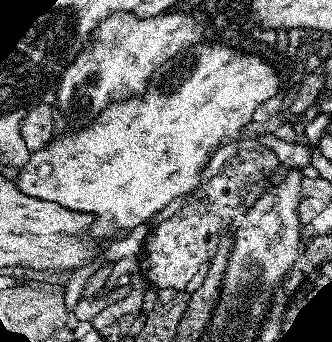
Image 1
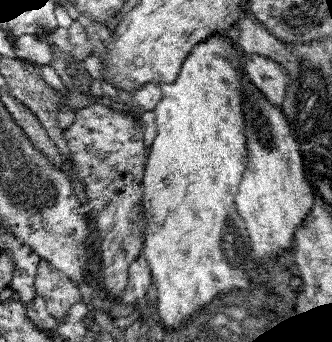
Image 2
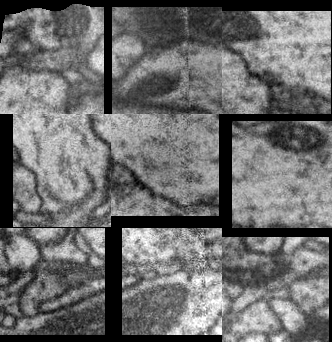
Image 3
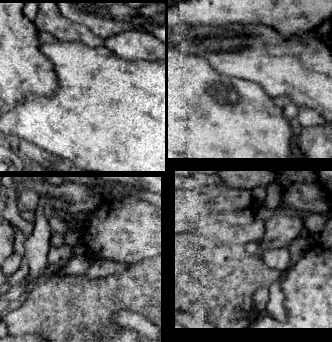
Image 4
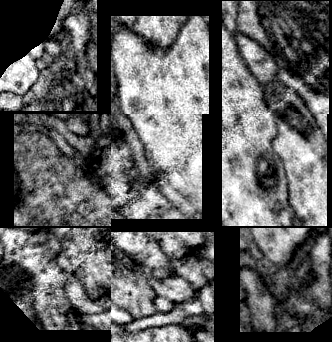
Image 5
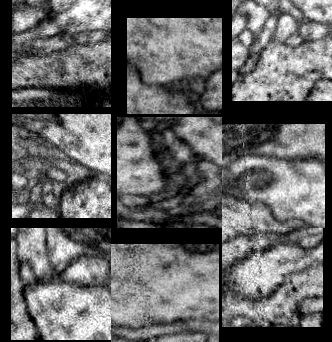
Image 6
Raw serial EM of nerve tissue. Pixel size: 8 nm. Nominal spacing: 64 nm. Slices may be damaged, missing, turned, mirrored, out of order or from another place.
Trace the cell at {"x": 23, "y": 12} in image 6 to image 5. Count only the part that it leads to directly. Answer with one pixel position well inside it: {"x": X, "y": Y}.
{"x": 78, "y": 126}

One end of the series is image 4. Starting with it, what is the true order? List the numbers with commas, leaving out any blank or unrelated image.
4, 5, 6, 1, 2, 3

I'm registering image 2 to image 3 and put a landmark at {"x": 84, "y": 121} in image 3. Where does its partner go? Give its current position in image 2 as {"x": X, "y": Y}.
{"x": 184, "y": 47}

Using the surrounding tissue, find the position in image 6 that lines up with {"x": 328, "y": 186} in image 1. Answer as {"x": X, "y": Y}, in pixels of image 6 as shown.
{"x": 244, "y": 60}

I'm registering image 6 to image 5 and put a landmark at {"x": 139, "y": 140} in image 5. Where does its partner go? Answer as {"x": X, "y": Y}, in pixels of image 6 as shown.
{"x": 105, "y": 172}

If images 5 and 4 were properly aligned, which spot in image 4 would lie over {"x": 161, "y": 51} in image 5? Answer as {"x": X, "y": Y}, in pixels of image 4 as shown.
{"x": 61, "y": 102}

